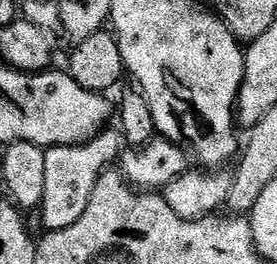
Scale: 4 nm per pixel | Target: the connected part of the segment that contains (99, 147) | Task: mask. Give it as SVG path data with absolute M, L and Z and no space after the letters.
M104 129L95 139L88 143L75 143L71 147L49 147L45 150L45 197L41 214L43 214L44 232L69 229L69 225L77 225L89 205L89 197L93 197L93 189L97 189L97 181L112 166L111 163L120 158L125 147L125 140L118 130Z

